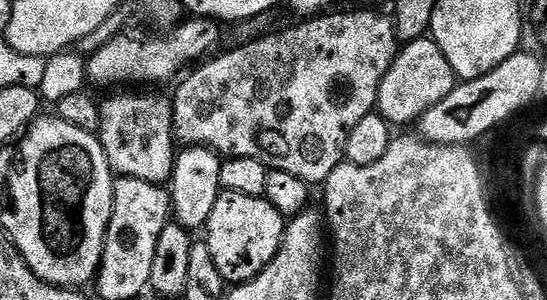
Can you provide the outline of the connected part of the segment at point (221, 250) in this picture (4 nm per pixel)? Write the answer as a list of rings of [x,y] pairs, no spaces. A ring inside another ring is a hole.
[[[229,190],[221,192],[214,204],[214,212],[210,212],[206,241],[225,283],[239,284],[259,276],[270,260],[274,260],[284,239],[285,225],[286,220],[263,196],[255,198]]]

